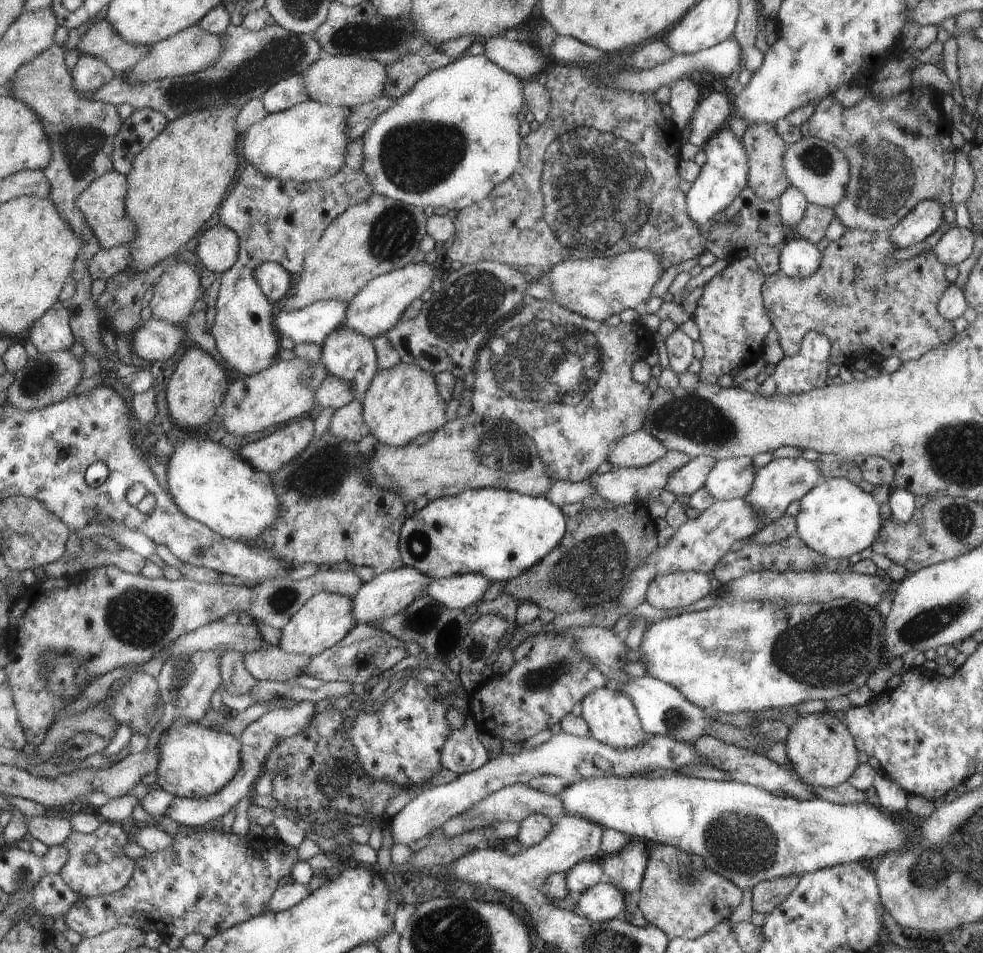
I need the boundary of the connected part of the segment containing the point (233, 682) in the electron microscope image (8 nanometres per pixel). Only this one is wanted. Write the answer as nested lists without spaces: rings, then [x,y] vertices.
[[[222,650],[219,656],[221,688],[231,696],[248,695],[257,686],[258,680],[249,674],[244,660],[244,654],[237,651]]]

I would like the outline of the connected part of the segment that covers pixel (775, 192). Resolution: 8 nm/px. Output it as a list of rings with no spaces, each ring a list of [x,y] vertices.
[[[773,123],[746,124],[746,128],[740,138],[749,160],[749,188],[753,194],[763,202],[774,200],[788,188],[790,182],[784,170],[785,142],[776,133]]]

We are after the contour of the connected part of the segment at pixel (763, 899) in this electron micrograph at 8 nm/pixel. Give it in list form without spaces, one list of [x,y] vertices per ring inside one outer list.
[[[800,876],[771,878],[756,884],[752,890],[752,912],[769,914],[796,886]]]

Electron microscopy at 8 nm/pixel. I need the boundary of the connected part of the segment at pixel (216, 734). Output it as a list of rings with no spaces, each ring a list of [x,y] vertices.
[[[174,719],[159,734],[157,758],[156,787],[173,797],[205,798],[223,788],[240,769],[241,744],[221,730],[203,728],[199,721]]]

